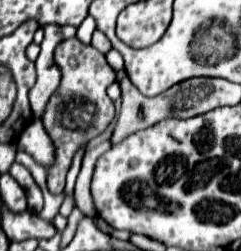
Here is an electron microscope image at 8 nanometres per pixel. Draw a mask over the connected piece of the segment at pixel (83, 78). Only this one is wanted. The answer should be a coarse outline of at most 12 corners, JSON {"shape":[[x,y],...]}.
{"shape":[[58,43],[62,81],[42,123],[54,141],[50,193],[78,147],[114,119],[104,53]]}

